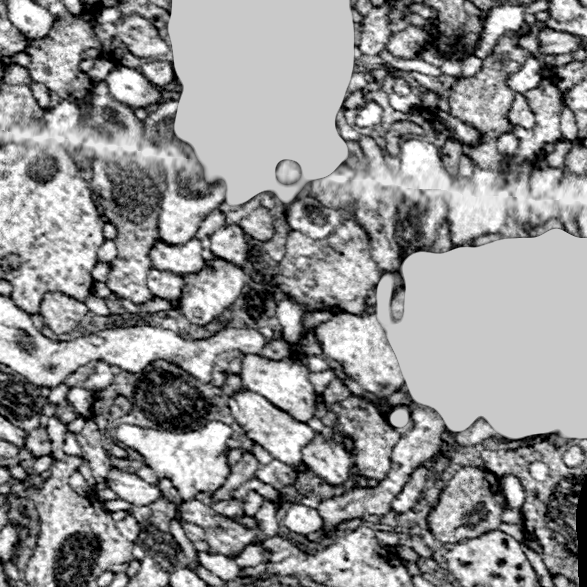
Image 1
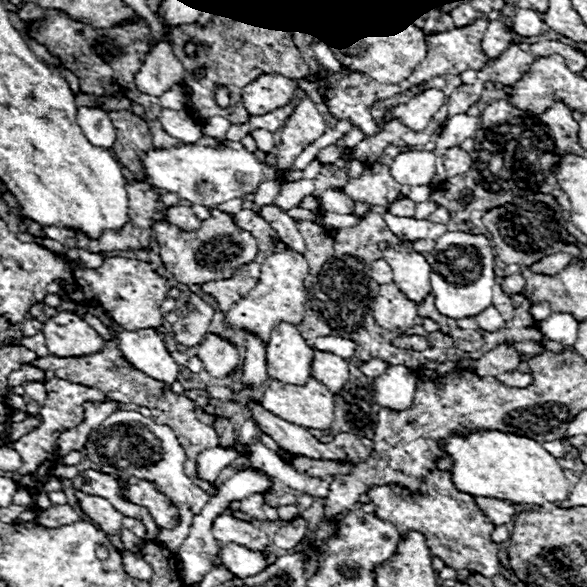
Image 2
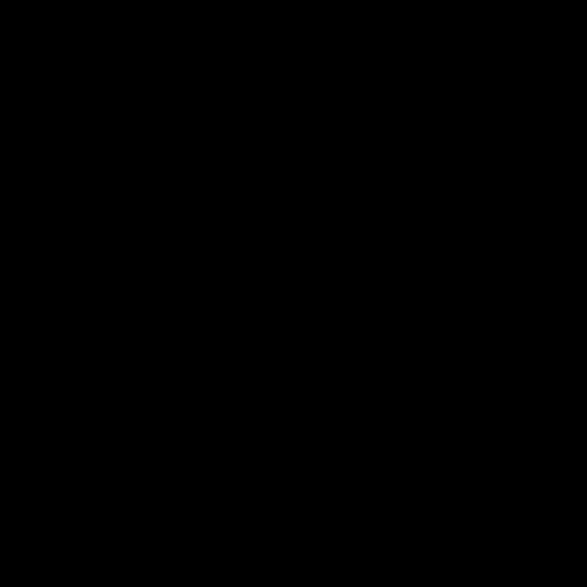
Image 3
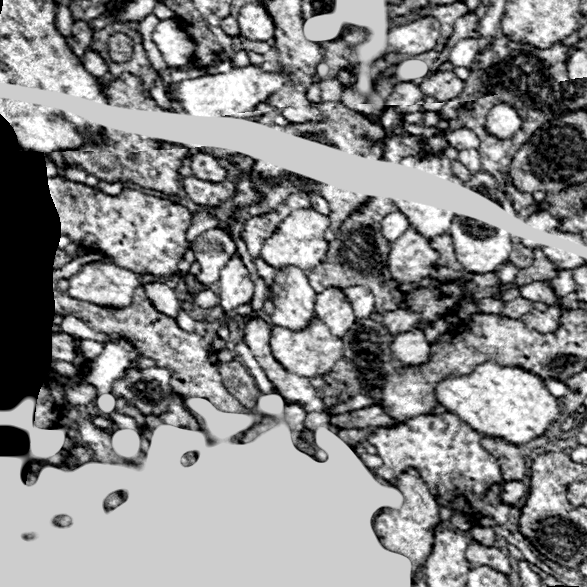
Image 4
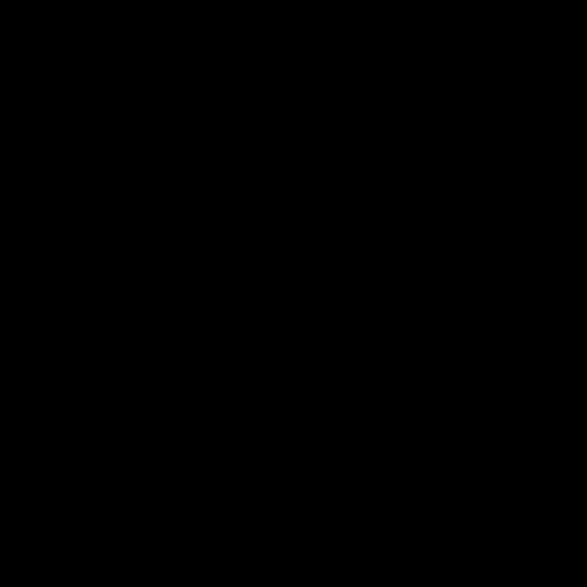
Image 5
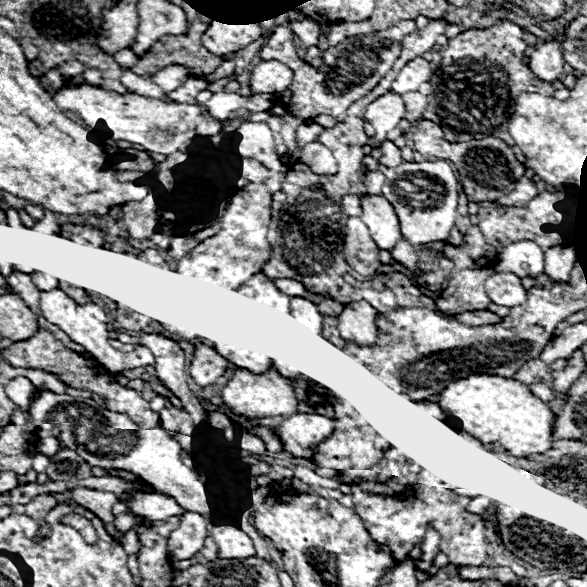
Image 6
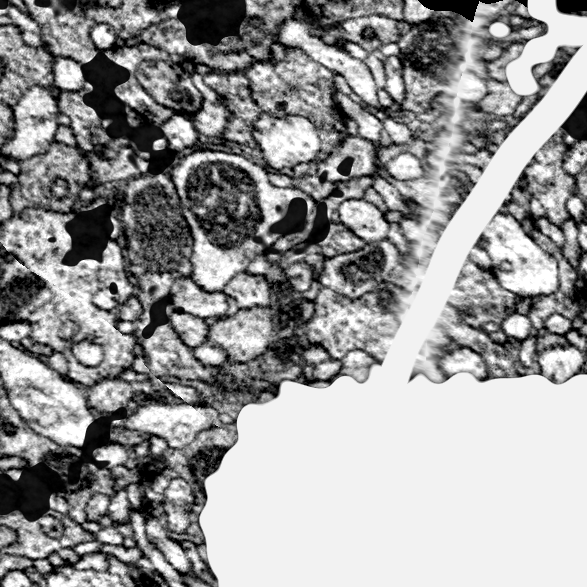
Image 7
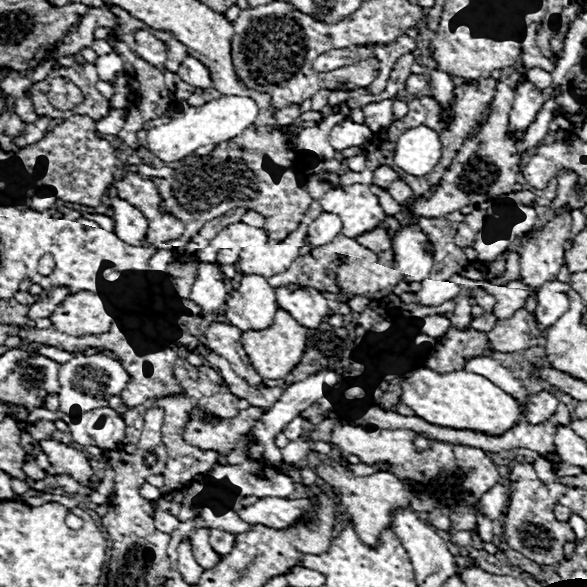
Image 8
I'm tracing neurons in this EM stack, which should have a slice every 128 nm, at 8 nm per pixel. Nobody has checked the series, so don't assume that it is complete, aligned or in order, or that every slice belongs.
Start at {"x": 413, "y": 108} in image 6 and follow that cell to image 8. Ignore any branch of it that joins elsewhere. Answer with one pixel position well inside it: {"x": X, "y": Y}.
{"x": 378, "y": 116}

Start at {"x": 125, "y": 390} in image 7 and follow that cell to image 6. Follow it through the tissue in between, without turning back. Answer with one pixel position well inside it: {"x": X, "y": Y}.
{"x": 9, "y": 315}

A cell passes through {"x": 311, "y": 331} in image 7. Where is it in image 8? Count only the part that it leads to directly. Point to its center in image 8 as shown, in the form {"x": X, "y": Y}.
{"x": 374, "y": 272}

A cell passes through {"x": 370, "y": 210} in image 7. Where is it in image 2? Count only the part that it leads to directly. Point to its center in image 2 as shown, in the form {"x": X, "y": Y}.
{"x": 411, "y": 271}

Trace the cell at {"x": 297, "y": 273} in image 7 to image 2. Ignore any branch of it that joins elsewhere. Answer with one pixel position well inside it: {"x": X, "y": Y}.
{"x": 281, "y": 296}

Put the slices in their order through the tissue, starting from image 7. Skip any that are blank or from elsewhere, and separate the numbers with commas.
7, 1, 8, 4, 2, 6

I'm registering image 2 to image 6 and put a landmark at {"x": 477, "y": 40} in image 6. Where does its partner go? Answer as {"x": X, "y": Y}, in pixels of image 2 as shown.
{"x": 526, "y": 94}

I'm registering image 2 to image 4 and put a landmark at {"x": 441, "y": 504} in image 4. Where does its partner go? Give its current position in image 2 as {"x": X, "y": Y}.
{"x": 430, "y": 549}

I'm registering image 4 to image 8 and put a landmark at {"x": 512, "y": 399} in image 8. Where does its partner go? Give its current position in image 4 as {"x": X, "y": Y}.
{"x": 539, "y": 387}

